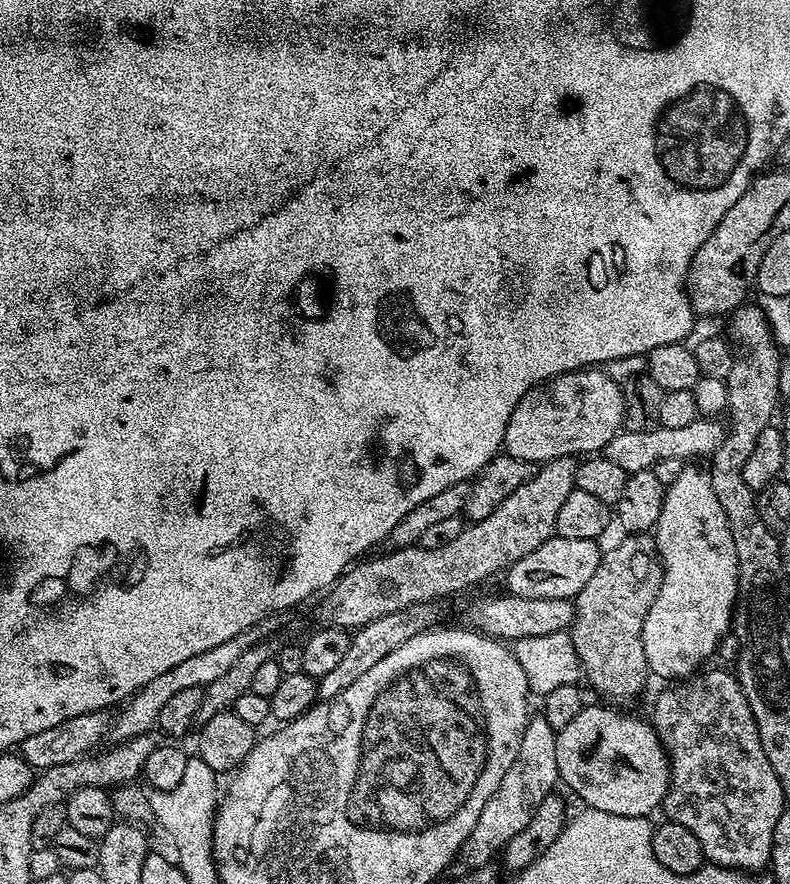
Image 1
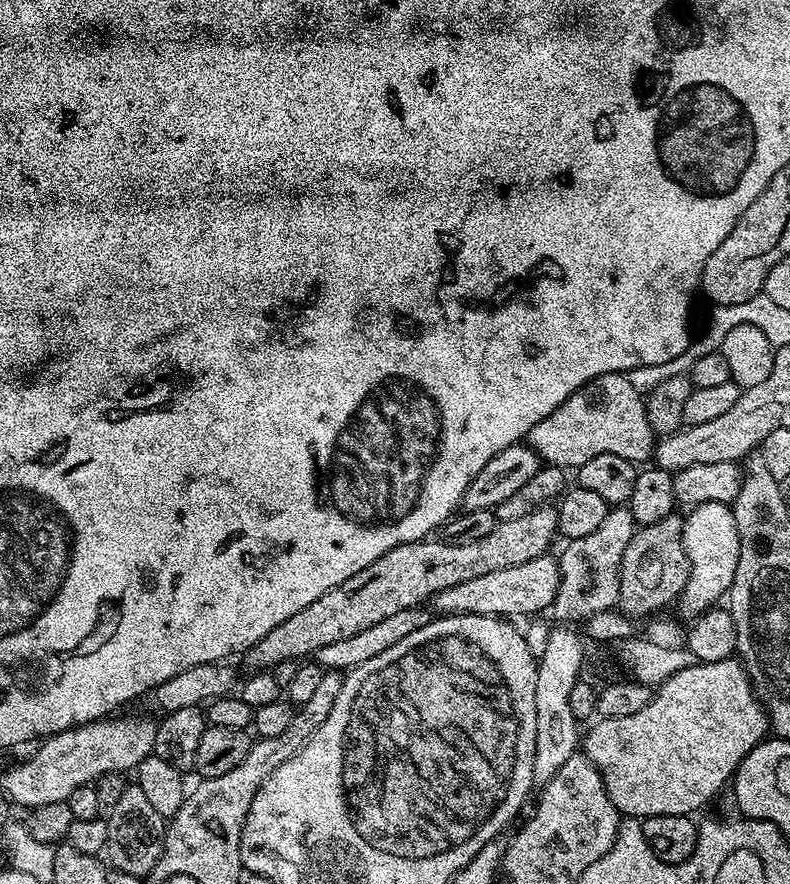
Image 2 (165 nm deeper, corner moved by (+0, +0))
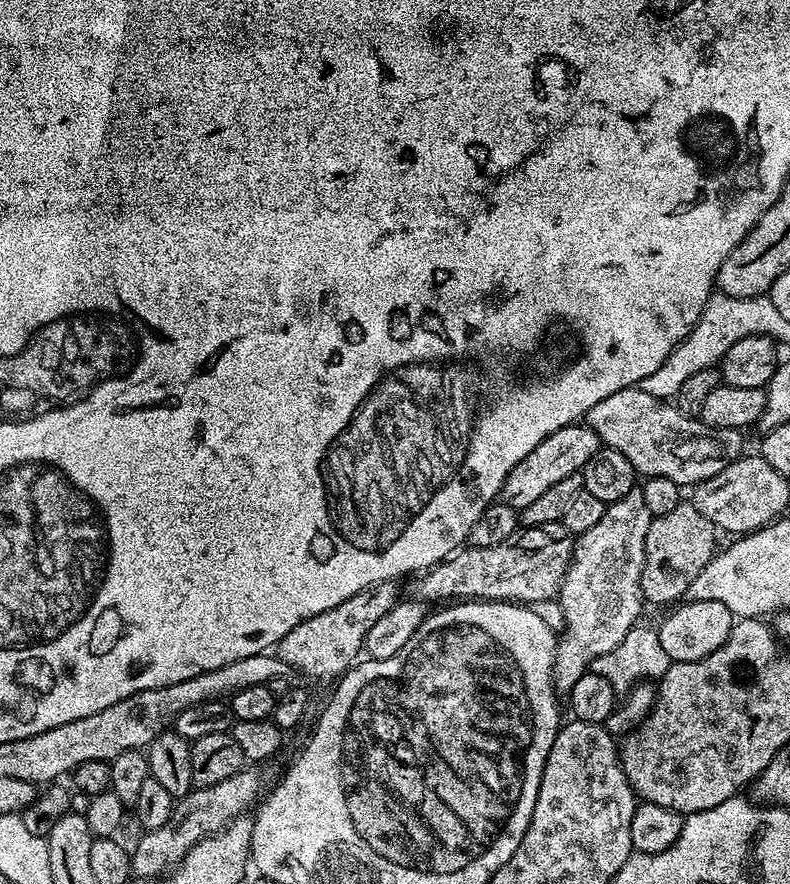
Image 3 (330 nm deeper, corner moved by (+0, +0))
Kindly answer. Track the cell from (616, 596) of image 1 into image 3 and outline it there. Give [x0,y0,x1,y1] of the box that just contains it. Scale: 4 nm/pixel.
[640,502,718,605]

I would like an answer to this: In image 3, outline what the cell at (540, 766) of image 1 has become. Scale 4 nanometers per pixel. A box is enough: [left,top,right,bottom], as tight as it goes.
[552,490,652,694]

